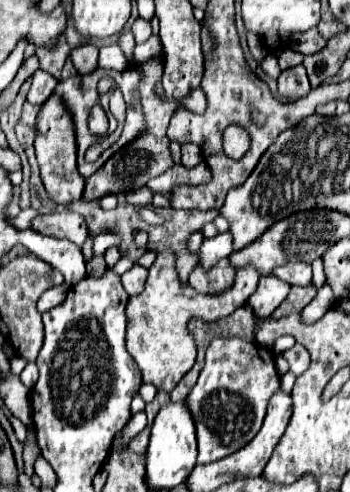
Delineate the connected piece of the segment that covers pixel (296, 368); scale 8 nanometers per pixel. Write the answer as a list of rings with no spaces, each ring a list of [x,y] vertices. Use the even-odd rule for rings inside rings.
[[[295,344],[293,348],[285,350],[283,358],[289,362],[289,368],[291,368],[291,372],[295,376],[303,374],[307,370],[307,366],[309,366],[309,352],[301,344]]]

